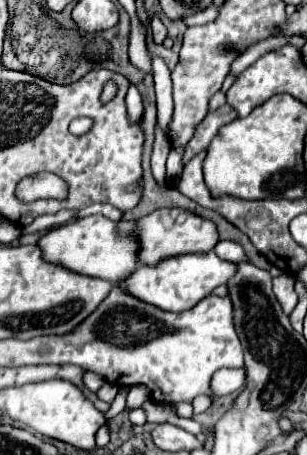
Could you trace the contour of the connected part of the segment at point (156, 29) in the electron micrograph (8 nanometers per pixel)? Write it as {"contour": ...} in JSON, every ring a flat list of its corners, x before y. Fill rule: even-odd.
{"contour":[[153,18,153,24,151,24,151,36,153,36,153,42,157,44,157,46,161,46,163,44,163,40,167,38,167,28,161,24,161,20,159,18]]}

